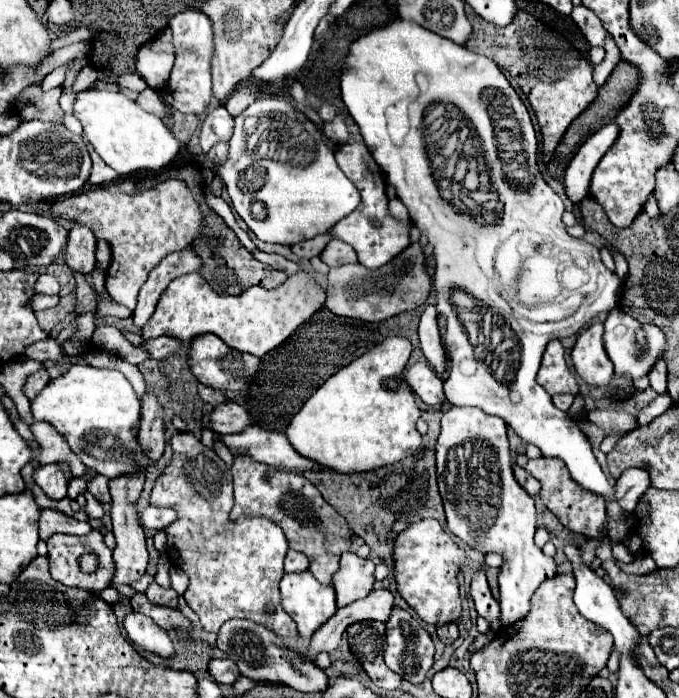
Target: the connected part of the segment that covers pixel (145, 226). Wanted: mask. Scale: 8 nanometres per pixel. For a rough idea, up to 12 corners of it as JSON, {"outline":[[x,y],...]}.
{"outline":[[183,180],[49,204],[111,244],[111,298],[135,310],[149,272],[187,248],[201,210]]}

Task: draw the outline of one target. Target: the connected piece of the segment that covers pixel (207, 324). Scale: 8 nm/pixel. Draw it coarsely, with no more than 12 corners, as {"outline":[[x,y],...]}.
{"outline":[[197,272],[163,292],[143,338],[217,334],[265,356],[325,302],[307,272],[217,294]]}

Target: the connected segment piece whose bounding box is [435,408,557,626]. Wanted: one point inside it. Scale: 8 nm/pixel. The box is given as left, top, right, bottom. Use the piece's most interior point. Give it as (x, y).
(484, 506)

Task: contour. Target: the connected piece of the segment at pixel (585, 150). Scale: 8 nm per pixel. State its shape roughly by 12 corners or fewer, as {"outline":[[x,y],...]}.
{"outline":[[607,124],[577,150],[565,170],[573,204],[589,194],[591,174],[617,140]]}

